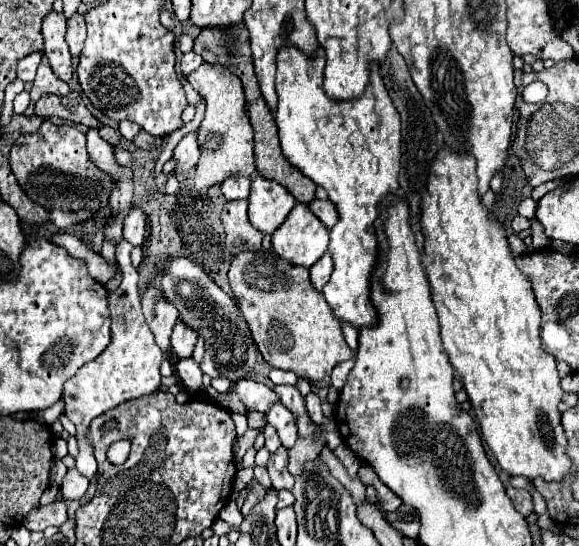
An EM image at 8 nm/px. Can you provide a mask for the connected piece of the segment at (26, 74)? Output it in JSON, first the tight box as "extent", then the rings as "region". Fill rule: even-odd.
{"extent":[17,53,41,83],"region":[[[31,53],[31,55],[23,57],[19,61],[19,67],[17,67],[17,77],[25,83],[33,83],[39,63],[41,63],[41,53]]]}

